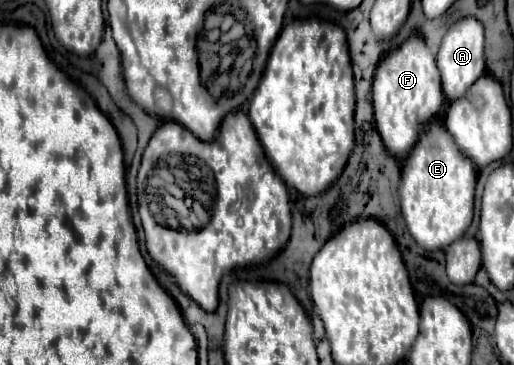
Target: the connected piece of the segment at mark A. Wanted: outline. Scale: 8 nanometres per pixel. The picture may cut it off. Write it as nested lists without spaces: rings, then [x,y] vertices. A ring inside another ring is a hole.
[[[466,17],[466,19],[456,21],[442,39],[440,51],[436,55],[436,65],[440,69],[442,91],[448,97],[448,101],[456,101],[456,99],[462,99],[464,95],[468,95],[472,83],[476,83],[476,79],[480,79],[480,75],[486,73],[484,27],[482,27],[482,23],[476,21],[474,17]]]

